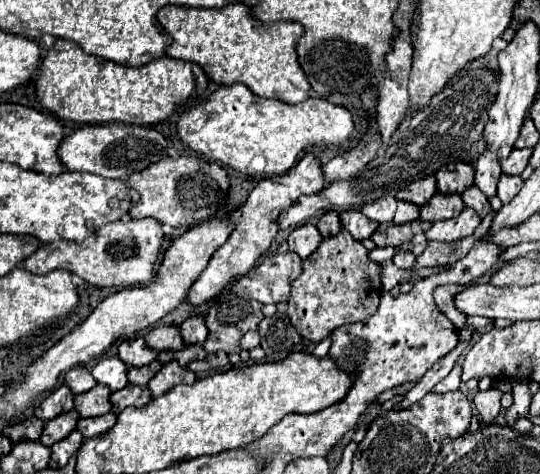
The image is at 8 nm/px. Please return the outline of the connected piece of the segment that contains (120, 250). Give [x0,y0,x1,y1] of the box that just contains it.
[22,217,166,287]

